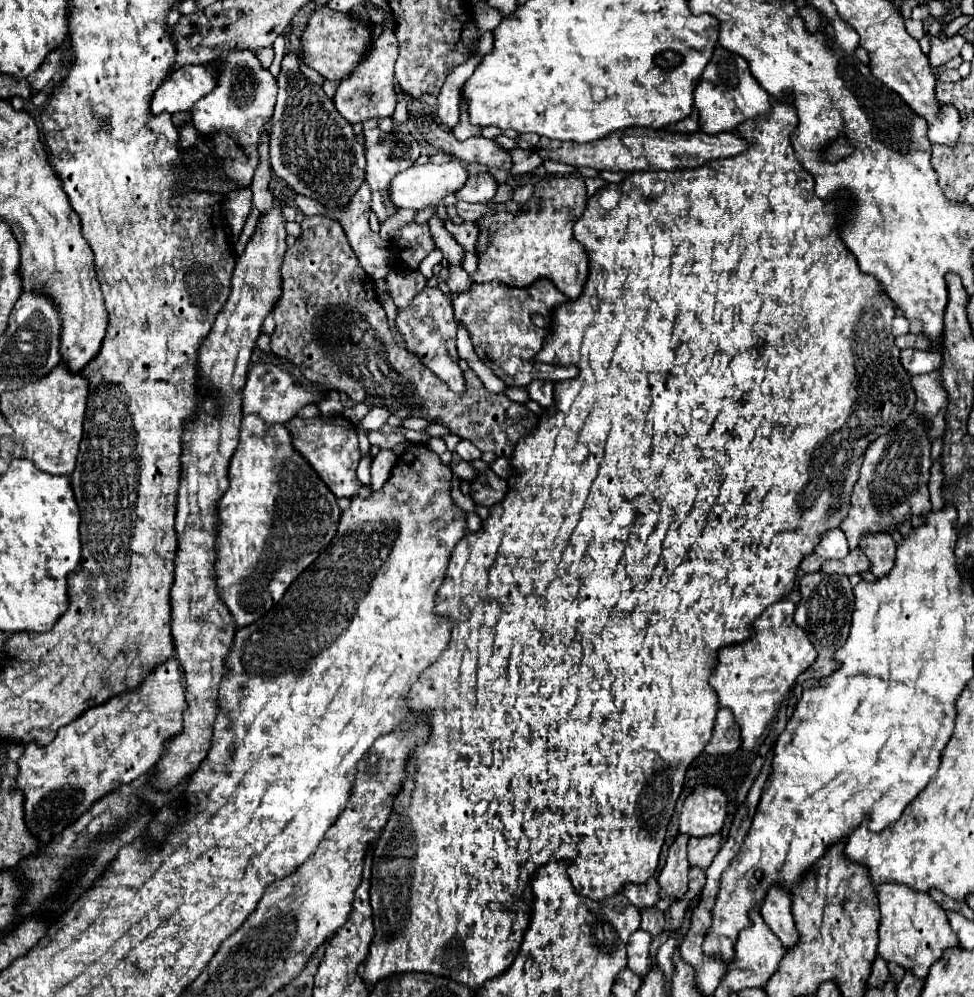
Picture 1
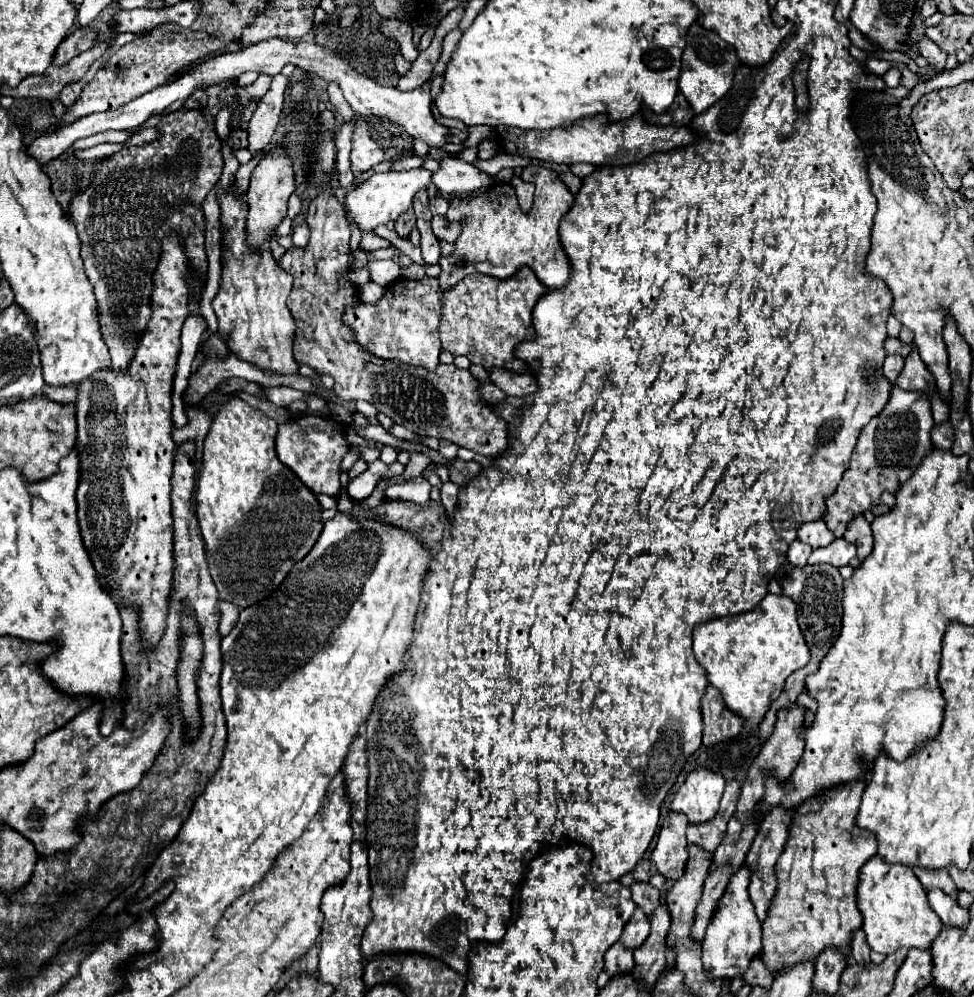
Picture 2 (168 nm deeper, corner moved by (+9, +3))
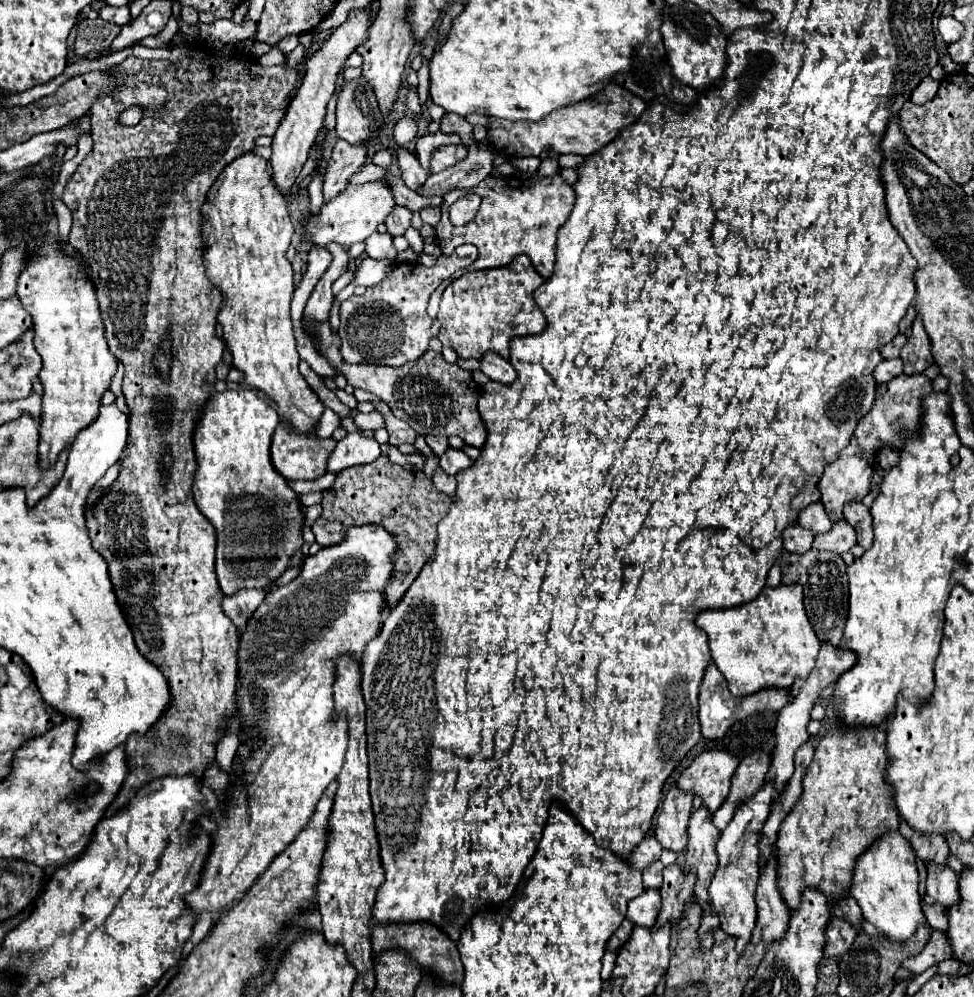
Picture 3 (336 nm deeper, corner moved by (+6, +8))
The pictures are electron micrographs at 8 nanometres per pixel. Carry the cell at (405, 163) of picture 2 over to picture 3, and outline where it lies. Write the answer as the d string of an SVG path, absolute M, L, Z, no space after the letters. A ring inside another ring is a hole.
M368 162L360 172L356 172L352 178L350 178L350 184L366 184L366 182L372 182L372 180L380 180L384 178L388 170L380 168L380 166L374 166L372 162Z

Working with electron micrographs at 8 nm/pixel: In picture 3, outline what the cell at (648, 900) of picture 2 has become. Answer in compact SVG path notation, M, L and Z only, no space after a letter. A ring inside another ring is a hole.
M660 860L646 866L642 870L644 872L644 886L646 888L660 888L662 886L662 870L664 870L664 864Z

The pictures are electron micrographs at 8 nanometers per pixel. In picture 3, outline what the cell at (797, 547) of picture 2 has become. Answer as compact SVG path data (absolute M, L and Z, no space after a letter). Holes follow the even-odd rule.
M794 522L792 526L786 526L782 532L782 540L784 540L784 550L786 552L794 552L794 554L804 554L812 548L812 540L814 534L806 528L802 528L798 522Z

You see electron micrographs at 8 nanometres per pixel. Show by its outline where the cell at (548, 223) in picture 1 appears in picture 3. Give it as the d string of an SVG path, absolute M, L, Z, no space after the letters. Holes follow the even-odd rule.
M560 174L546 176L540 180L516 178L516 176L488 176L472 190L452 192L442 202L442 218L436 224L436 240L442 252L452 252L462 244L474 244L478 248L478 258L472 264L472 270L500 268L510 264L516 256L530 256L534 268L542 278L550 278L554 272L554 256L556 256L556 234L560 226L568 220L570 210L574 206L574 190L564 182ZM466 194L478 194L482 198L480 210L476 218L460 228L452 226L448 220L448 204Z

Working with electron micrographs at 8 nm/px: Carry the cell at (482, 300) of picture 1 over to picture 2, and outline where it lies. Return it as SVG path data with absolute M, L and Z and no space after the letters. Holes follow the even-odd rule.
M523 267L509 279L493 279L481 273L467 275L453 289L443 293L441 311L441 345L453 357L465 355L471 363L491 369L507 369L525 373L529 367L515 357L515 347L521 341L533 341L535 329L531 325L531 311L539 297L549 289L535 277L529 267Z

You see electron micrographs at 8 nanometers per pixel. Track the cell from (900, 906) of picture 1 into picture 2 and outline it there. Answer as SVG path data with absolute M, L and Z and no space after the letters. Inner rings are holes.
M875 857L869 859L865 867L861 867L857 905L863 915L863 931L867 935L869 947L883 955L889 955L901 947L929 949L933 939L943 929L943 923L931 909L927 891L921 887L915 873L909 867L893 867L889 863L881 863L881 859Z

